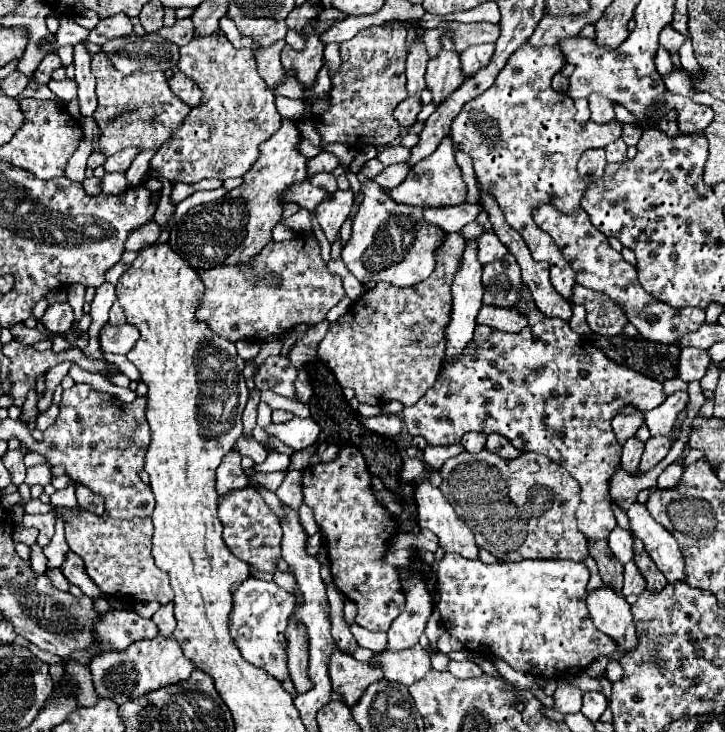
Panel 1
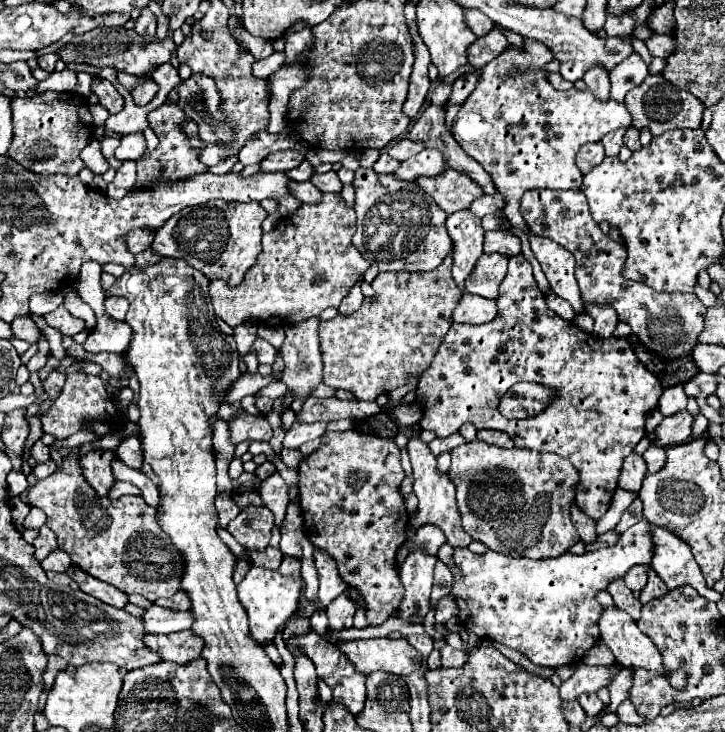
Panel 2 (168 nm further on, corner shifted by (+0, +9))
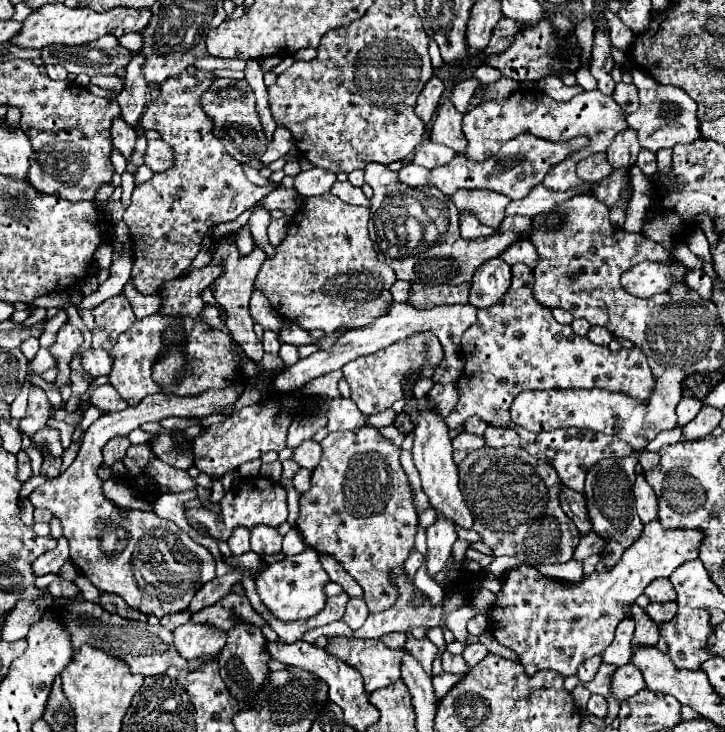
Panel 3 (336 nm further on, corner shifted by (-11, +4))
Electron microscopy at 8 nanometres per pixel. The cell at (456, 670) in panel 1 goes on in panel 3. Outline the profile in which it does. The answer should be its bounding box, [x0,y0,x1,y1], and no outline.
[442,651,470,675]

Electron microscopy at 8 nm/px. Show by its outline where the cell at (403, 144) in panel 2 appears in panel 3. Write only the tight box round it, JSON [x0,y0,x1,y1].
[412,141,456,169]

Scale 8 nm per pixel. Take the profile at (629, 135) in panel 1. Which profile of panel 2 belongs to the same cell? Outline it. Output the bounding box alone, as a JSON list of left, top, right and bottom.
[623,128,641,152]

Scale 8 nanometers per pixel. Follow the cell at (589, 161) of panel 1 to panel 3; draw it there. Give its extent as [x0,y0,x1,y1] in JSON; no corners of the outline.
[576,153,612,181]

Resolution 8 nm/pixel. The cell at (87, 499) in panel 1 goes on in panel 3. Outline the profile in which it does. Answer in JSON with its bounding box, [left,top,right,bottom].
[102,437,130,467]

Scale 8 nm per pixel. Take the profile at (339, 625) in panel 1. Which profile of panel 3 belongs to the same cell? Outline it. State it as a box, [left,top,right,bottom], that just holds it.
[342,597,370,629]

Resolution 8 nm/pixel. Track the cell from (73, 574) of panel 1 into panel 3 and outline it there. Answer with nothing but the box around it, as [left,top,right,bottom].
[100,591,146,621]

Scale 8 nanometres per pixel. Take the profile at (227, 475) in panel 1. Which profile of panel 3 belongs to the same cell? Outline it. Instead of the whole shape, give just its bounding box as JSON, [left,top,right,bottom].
[228,527,250,555]

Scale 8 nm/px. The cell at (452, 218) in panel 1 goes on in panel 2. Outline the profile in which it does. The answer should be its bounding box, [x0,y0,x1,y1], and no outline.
[471,192,505,218]

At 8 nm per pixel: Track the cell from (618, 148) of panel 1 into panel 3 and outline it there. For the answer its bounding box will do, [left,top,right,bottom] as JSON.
[606,127,640,169]

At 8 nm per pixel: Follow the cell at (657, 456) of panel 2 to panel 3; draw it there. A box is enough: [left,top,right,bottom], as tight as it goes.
[640,451,660,471]

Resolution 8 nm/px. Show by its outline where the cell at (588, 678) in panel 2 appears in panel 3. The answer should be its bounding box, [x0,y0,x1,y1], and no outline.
[610,663,646,701]

